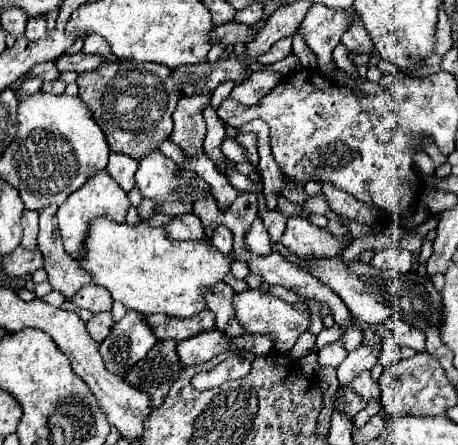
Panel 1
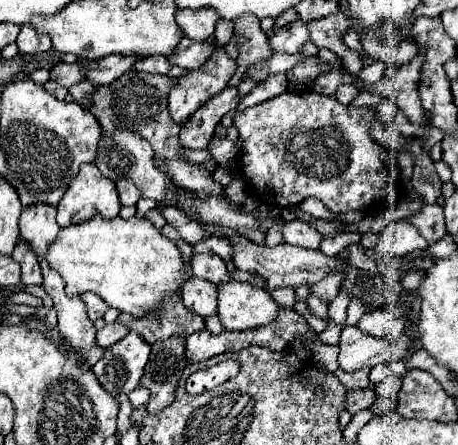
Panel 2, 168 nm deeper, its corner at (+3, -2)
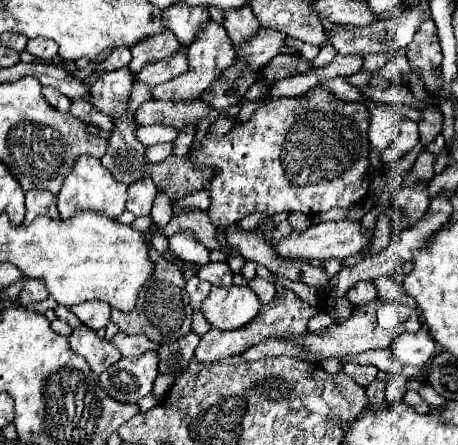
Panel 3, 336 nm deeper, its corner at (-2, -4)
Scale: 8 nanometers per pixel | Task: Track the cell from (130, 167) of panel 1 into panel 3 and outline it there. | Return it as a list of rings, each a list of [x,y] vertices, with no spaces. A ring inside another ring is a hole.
[[[140,179],[140,181],[132,183],[132,185],[128,187],[128,203],[126,203],[126,211],[134,213],[136,217],[150,215],[152,201],[154,201],[156,193],[158,193],[158,191],[156,191],[152,179]]]

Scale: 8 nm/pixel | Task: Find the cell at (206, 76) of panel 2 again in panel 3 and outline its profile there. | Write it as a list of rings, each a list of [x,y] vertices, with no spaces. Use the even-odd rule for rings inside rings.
[[[210,19],[208,23],[204,23],[200,33],[196,35],[196,41],[192,41],[192,45],[186,47],[186,59],[188,59],[188,71],[182,73],[180,77],[168,81],[168,83],[156,85],[152,89],[152,99],[158,99],[158,101],[194,101],[204,89],[208,89],[212,85],[212,81],[224,69],[228,69],[234,63],[236,53],[234,53],[234,47],[232,47],[232,41],[230,41],[226,29],[220,23]]]

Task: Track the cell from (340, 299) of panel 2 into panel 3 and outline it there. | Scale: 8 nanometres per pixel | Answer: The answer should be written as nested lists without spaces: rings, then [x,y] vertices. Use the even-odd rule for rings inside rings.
[[[360,281],[360,283],[352,285],[352,289],[346,293],[346,297],[348,297],[348,301],[350,301],[352,305],[364,305],[364,303],[376,299],[376,297],[378,297],[378,291],[376,291],[374,283],[370,283],[370,281]]]

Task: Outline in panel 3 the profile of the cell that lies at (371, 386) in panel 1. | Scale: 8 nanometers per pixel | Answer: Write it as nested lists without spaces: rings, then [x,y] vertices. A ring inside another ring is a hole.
[[[344,363],[342,371],[362,387],[368,387],[378,373],[378,369],[374,365],[358,365],[358,363]]]

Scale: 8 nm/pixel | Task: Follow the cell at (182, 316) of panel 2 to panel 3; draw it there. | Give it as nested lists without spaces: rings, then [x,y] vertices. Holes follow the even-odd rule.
[[[148,243],[148,247],[150,247],[148,249],[150,261],[154,261],[152,277],[142,285],[142,289],[138,293],[136,307],[130,313],[120,313],[120,311],[112,309],[110,323],[118,325],[118,329],[124,331],[124,333],[128,333],[128,335],[140,335],[140,333],[144,333],[150,341],[156,341],[156,343],[164,345],[164,343],[172,343],[172,341],[184,337],[190,331],[192,307],[190,307],[188,293],[184,289],[182,271],[174,263],[164,261],[162,255],[156,249],[152,249],[150,243]]]

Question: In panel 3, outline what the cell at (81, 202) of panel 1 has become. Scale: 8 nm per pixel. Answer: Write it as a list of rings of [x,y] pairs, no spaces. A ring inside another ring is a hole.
[[[78,157],[72,173],[64,179],[64,185],[60,187],[60,193],[56,195],[56,207],[62,219],[72,217],[76,211],[98,211],[110,219],[116,219],[126,205],[126,185],[116,181],[108,169],[100,165],[96,157]]]

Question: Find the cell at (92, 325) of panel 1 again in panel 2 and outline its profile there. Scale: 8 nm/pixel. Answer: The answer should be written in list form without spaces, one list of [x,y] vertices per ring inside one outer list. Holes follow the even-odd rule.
[[[119,321],[107,323],[103,329],[97,331],[97,343],[99,343],[99,347],[107,349],[107,347],[111,347],[113,343],[117,343],[119,339],[123,339],[127,333],[129,333],[129,329],[123,327],[123,323],[119,323]]]

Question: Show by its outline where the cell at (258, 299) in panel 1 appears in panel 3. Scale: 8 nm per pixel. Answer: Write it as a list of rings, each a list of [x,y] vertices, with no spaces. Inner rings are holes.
[[[246,285],[212,287],[208,299],[202,303],[206,321],[222,331],[240,329],[260,311],[260,301]]]

